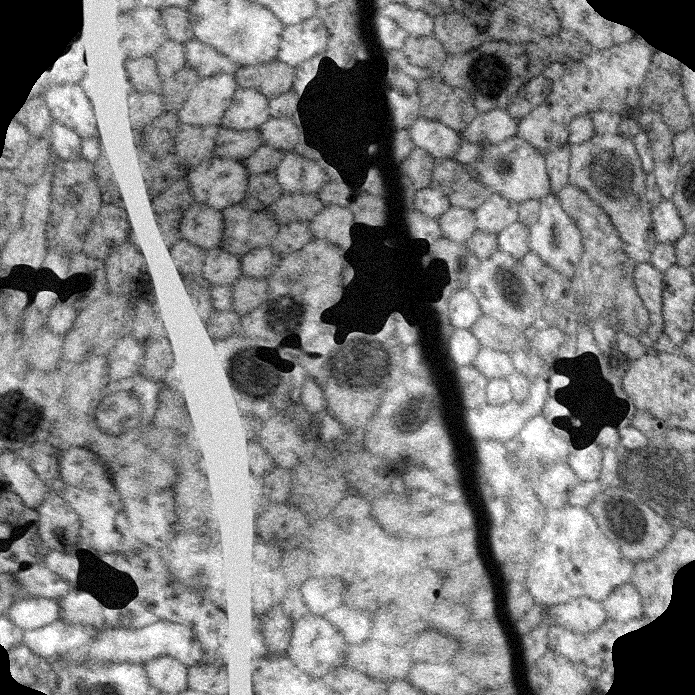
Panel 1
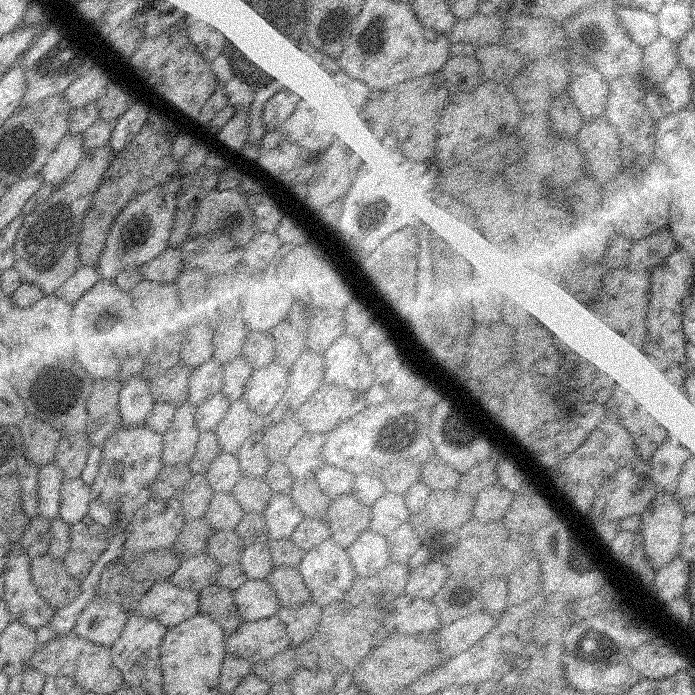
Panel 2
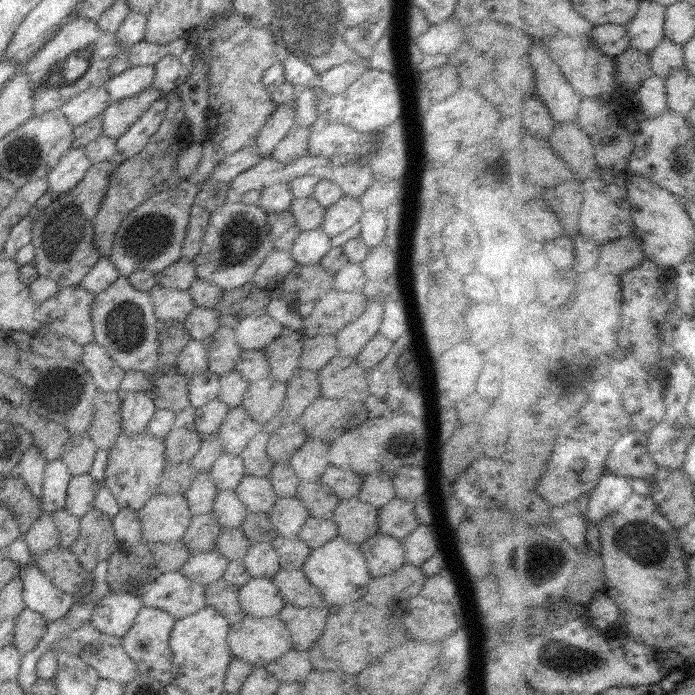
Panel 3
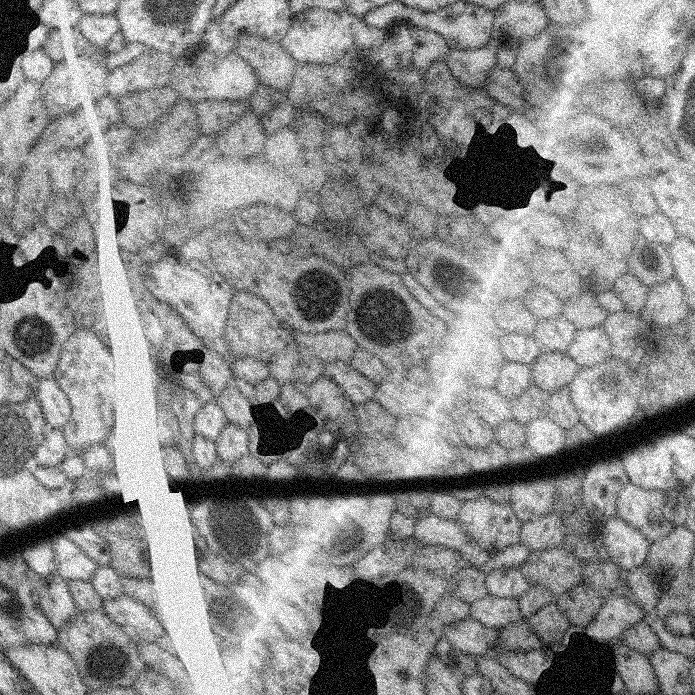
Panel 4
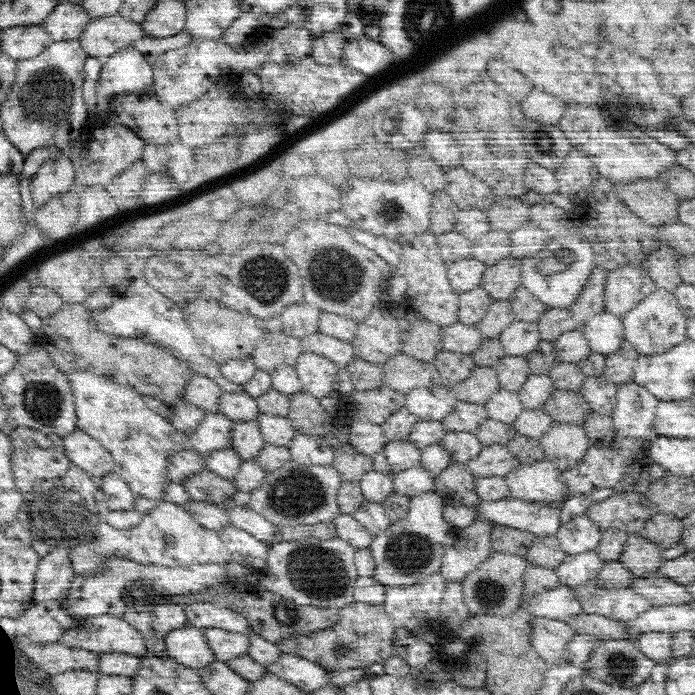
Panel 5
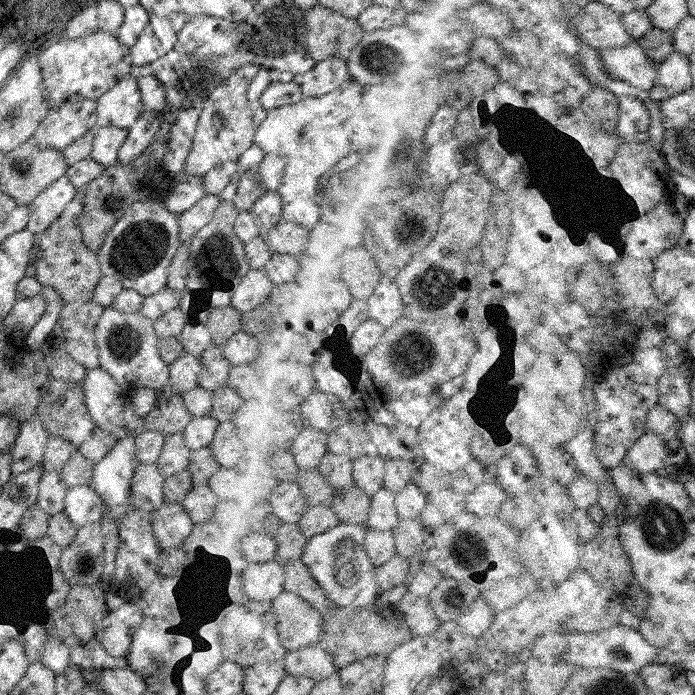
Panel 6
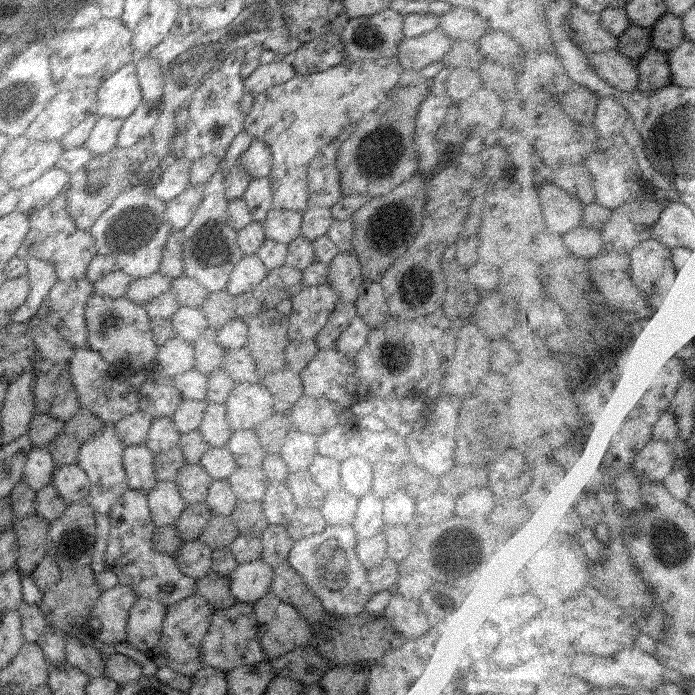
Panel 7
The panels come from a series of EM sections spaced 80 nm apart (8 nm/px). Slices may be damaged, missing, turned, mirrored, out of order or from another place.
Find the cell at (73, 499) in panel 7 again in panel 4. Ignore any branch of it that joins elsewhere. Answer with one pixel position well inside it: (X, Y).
(501, 582)

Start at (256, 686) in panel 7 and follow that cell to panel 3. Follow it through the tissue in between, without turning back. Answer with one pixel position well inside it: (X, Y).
(260, 686)

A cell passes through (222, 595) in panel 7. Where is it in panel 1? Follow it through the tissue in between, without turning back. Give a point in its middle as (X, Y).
(271, 79)

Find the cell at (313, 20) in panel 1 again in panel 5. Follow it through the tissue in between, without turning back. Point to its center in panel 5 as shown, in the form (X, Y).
(633, 416)

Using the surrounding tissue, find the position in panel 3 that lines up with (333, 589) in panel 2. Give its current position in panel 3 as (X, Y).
(340, 589)

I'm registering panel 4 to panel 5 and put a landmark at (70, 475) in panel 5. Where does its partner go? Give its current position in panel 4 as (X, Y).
(24, 410)

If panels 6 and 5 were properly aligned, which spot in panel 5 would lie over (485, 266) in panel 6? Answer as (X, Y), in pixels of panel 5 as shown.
(222, 232)

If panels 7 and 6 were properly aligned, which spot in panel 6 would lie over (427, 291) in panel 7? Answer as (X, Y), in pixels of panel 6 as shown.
(451, 295)

